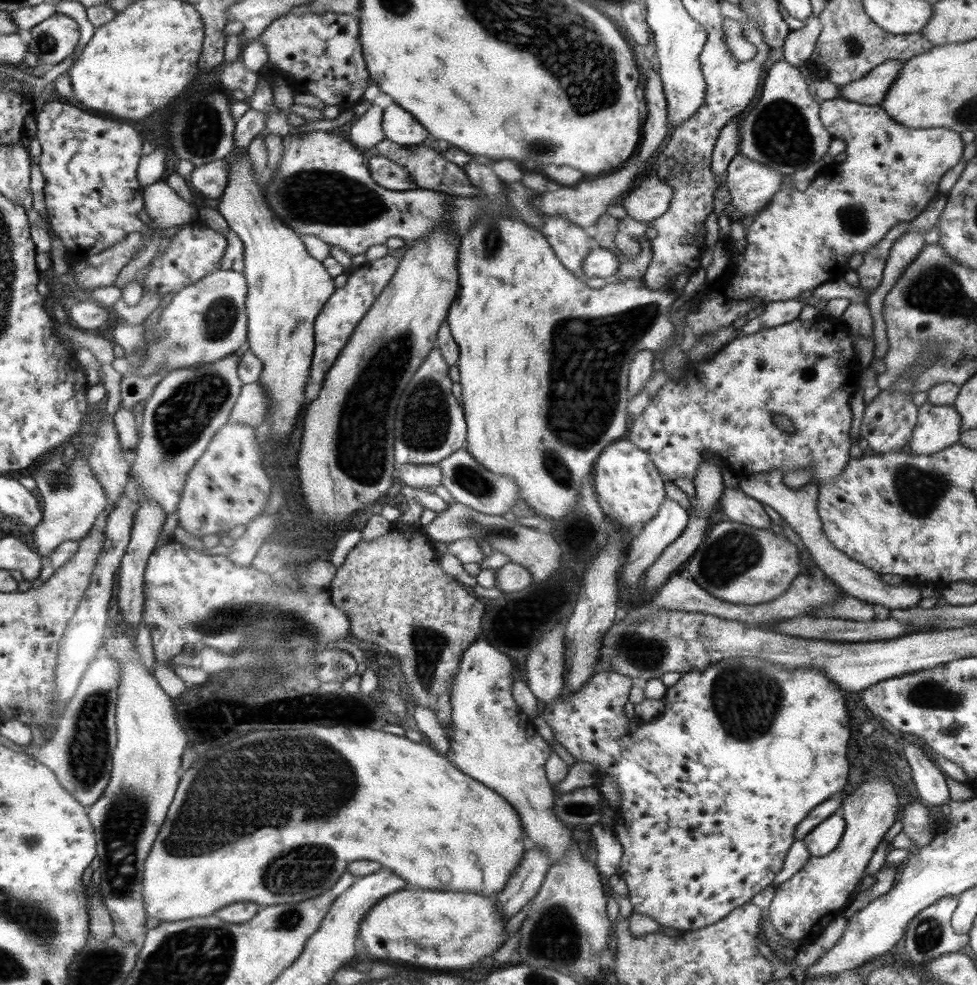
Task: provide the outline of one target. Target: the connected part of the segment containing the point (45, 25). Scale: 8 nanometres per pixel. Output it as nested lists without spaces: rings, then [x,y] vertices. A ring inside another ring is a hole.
[[[58,12],[34,26],[31,34],[32,39],[27,45],[29,52],[35,54],[39,62],[48,65],[59,64],[71,56],[81,35],[79,24]]]

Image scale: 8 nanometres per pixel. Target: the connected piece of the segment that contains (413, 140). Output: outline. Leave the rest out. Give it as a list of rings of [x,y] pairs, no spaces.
[[[396,103],[383,110],[382,128],[385,138],[402,146],[424,144],[430,136],[409,112]]]

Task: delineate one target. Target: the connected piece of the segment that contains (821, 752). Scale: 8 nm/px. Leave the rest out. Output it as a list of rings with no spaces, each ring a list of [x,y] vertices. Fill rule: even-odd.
[[[730,657],[720,662],[715,662],[712,665],[708,665],[704,670],[688,672],[683,674],[680,680],[675,685],[667,687],[667,693],[665,694],[666,708],[663,712],[657,716],[656,719],[650,721],[640,721],[639,718],[634,717],[630,721],[624,713],[624,705],[627,702],[627,696],[630,692],[632,685],[635,683],[634,680],[623,676],[617,672],[600,672],[600,674],[594,674],[586,684],[583,684],[576,692],[569,694],[568,696],[559,696],[552,702],[545,703],[545,709],[543,710],[545,721],[551,726],[553,730],[554,738],[575,758],[578,762],[591,762],[597,768],[595,780],[597,777],[610,777],[613,778],[619,786],[619,793],[621,794],[621,801],[619,806],[616,808],[616,816],[612,824],[612,829],[615,835],[618,837],[620,844],[623,846],[623,855],[621,863],[619,864],[619,870],[617,874],[625,880],[628,888],[628,899],[634,907],[634,913],[640,913],[644,916],[650,916],[659,922],[661,926],[668,926],[668,928],[676,928],[678,930],[691,931],[698,930],[702,927],[714,924],[719,920],[722,920],[725,916],[728,916],[732,910],[738,909],[740,906],[751,903],[752,898],[762,892],[769,886],[772,886],[776,875],[782,870],[782,865],[785,856],[795,841],[794,833],[797,824],[804,820],[808,813],[821,802],[831,798],[835,792],[840,792],[846,786],[848,780],[848,754],[846,753],[846,745],[850,740],[850,715],[848,715],[848,709],[846,707],[846,699],[844,699],[845,691],[843,691],[836,683],[830,682],[824,674],[820,674],[820,669],[811,669],[808,667],[797,668],[794,670],[787,669],[785,666],[775,665],[773,662],[761,659],[758,657]]]

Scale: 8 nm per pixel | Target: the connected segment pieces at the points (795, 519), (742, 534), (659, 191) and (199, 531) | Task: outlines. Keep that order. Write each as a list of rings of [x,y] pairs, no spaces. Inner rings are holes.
[[[780,470],[756,473],[750,476],[742,475],[739,488],[750,498],[774,508],[781,518],[790,524],[790,527],[798,534],[804,546],[808,548],[816,566],[823,570],[826,576],[833,580],[842,591],[864,602],[879,604],[889,609],[906,609],[917,606],[921,599],[919,586],[909,583],[900,586],[888,584],[881,579],[879,572],[874,572],[871,568],[856,562],[830,543],[822,531],[821,518],[817,511],[819,489],[804,486],[794,490],[784,484],[783,475],[784,473],[780,472]]]
[[[720,522],[688,560],[688,572],[698,586],[712,596],[739,605],[770,602],[784,594],[801,571],[801,555],[796,545],[771,530],[758,530],[734,522]]]
[[[653,172],[646,175],[646,179],[637,184],[634,189],[624,195],[619,203],[626,209],[627,215],[638,222],[652,222],[662,216],[674,198],[673,188],[664,184]]]
[[[226,424],[216,432],[207,449],[190,470],[177,506],[178,525],[194,538],[224,535],[239,524],[247,525],[260,515],[270,496],[270,479],[262,461],[262,447],[256,443],[254,428]]]

